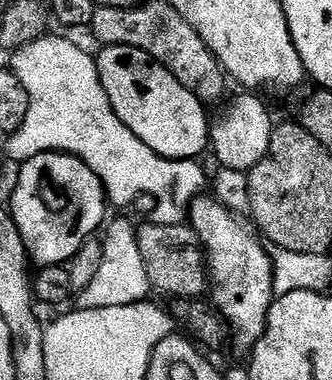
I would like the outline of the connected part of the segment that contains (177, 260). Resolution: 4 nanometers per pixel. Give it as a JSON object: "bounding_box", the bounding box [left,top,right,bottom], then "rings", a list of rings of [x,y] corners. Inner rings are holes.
{"bounding_box":[137,221,208,300],"rings":[[[156,221],[143,222],[146,224],[137,228],[140,257],[144,260],[144,269],[148,269],[151,288],[157,294],[159,291],[162,295],[174,295],[175,300],[201,300],[205,296],[202,294],[208,291],[208,264],[200,237],[189,225],[179,225],[174,221],[152,222]]]}

